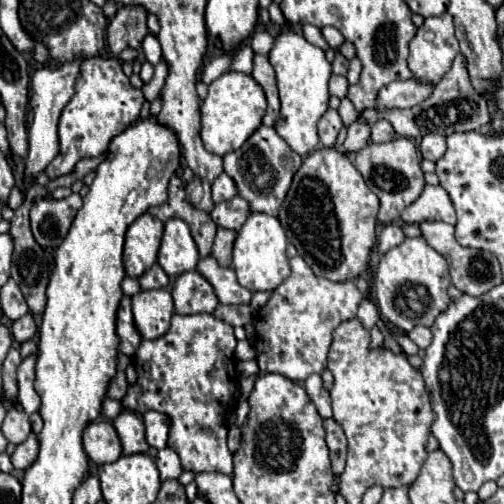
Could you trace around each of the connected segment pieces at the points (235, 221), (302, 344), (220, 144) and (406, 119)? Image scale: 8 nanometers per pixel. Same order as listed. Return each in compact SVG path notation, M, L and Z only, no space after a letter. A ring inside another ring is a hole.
M234 196L228 202L216 204L210 216L212 216L212 220L214 220L214 224L218 228L238 232L240 224L244 224L244 216L248 216L248 212L250 212L248 202L244 198L240 198L240 196Z
M300 258L290 260L292 274L274 290L270 300L258 312L256 322L256 362L260 372L280 372L294 382L304 382L310 374L322 372L328 364L332 332L346 320L356 316L362 292L354 280L332 282L316 276Z
M226 72L220 78L216 78L208 86L208 96L200 104L200 136L204 142L204 148L216 156L224 156L228 152L238 150L250 134L262 124L266 108L266 96L262 88L252 80L248 74L240 72Z
M458 54L456 60L452 62L452 68L446 72L446 76L436 84L432 96L412 108L386 108L386 110L376 110L376 108L368 108L362 112L364 122L354 122L348 126L348 136L344 142L344 150L348 154L358 152L360 148L366 146L368 140L368 130L372 128L372 124L380 118L386 118L394 130L400 136L406 138L416 138L416 130L420 134L440 134L440 136L450 136L454 132L470 132L470 130L482 130L490 124L490 112L488 112L488 104L482 98L482 94L478 94L470 80L468 80L468 70L464 66L464 56Z

